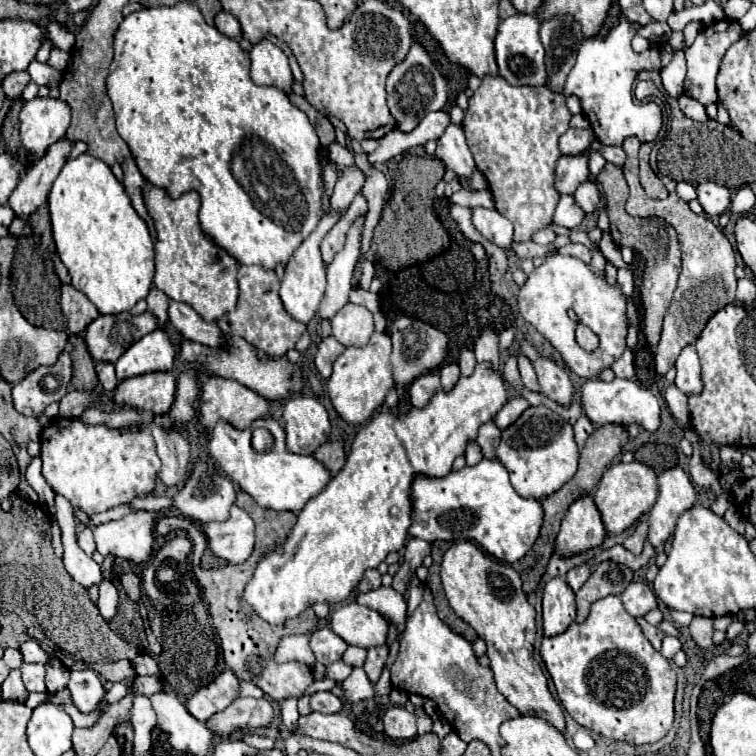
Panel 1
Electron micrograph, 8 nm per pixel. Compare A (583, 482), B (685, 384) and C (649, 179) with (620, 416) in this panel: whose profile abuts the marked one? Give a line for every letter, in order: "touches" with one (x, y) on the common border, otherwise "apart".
A: touches (611, 423)
B: apart
C: apart

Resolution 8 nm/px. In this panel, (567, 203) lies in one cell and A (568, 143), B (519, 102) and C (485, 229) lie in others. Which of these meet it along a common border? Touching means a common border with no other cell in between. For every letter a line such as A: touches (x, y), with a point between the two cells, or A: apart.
A: apart
B: touches (555, 208)
C: apart

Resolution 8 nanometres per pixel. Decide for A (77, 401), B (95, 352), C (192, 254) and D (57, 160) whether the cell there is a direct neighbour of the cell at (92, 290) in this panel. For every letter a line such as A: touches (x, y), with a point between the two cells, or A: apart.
A: apart
B: touches (114, 314)
C: touches (154, 263)
D: touches (54, 180)

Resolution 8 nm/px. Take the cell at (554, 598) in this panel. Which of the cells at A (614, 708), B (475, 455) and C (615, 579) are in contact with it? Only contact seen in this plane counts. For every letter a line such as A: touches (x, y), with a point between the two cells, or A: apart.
A: touches (562, 632)
B: apart
C: touches (576, 607)

